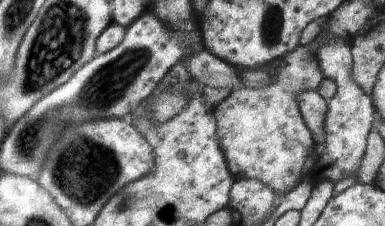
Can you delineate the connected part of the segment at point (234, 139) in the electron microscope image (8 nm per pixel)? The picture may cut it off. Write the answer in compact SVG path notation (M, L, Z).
M300 45L291 54L264 65L272 77L269 86L236 89L214 110L220 120L220 145L228 152L232 164L231 176L239 179L257 179L274 190L277 198L293 190L302 181L304 164L316 142L304 121L299 97L306 91L317 91L324 80L315 56L308 47Z

